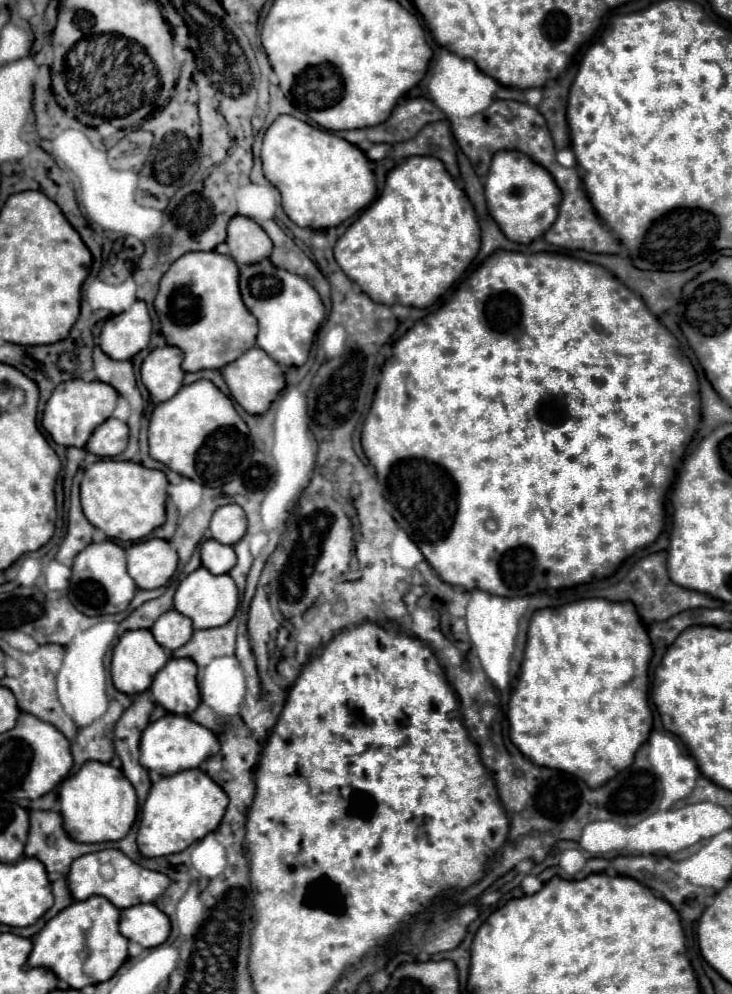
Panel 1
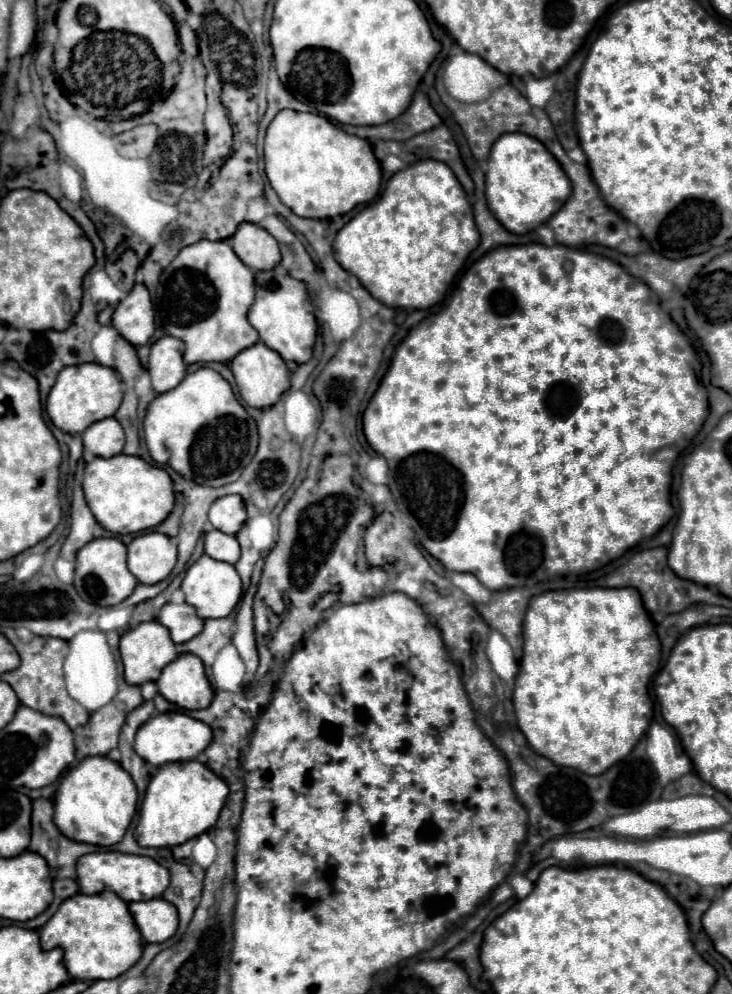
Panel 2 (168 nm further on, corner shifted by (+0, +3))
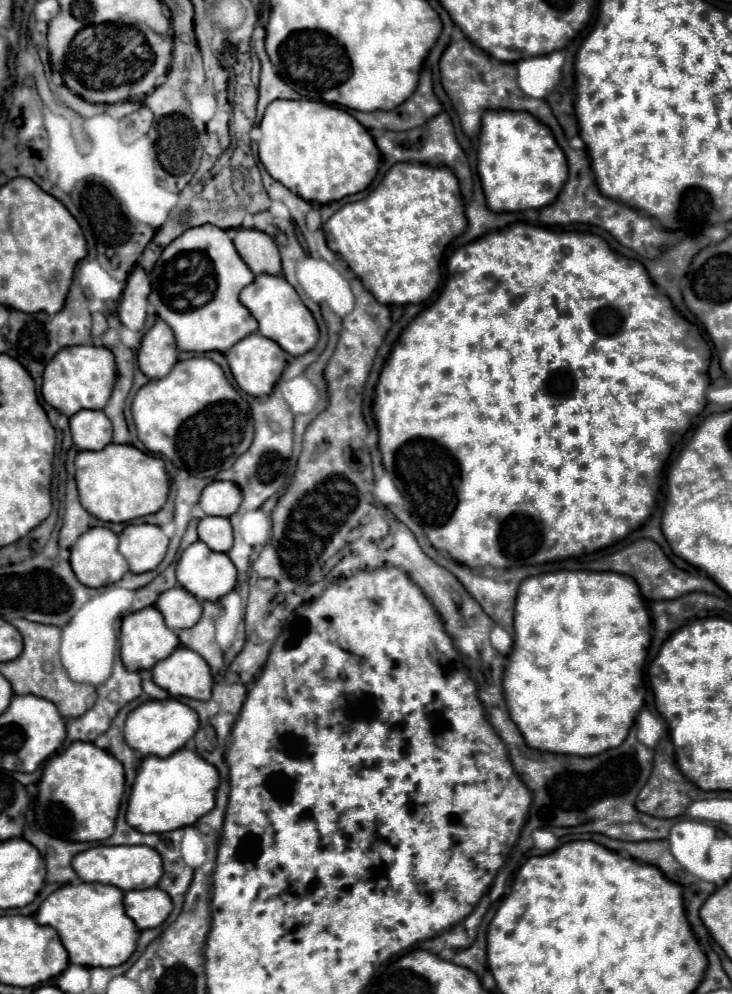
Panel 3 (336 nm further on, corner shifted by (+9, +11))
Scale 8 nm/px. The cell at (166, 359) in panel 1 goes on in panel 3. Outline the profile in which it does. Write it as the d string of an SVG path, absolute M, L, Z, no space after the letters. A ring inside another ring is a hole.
M158 320L142 340L142 346L138 350L138 366L150 380L156 380L168 376L176 362L178 350L174 332L168 328L168 324Z

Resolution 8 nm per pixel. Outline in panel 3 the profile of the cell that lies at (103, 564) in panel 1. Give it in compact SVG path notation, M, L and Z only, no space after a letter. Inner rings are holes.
M93 527L84 532L70 548L70 564L80 584L102 588L118 582L128 564L118 552L118 536L106 527Z

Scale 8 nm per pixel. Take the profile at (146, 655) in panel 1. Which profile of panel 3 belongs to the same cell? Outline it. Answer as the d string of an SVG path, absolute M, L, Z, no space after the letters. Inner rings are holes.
M152 606L152 608L142 608L140 612L128 614L122 620L122 634L120 634L120 656L122 662L128 670L150 670L158 660L170 656L174 652L174 648L178 646L178 638L176 634L172 634L172 630L164 624L162 614Z

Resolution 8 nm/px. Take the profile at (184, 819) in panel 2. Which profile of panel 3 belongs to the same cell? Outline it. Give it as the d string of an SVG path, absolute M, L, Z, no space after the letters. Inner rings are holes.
M182 748L168 758L146 756L128 798L126 822L142 834L162 834L192 826L214 808L218 784L218 770L192 750Z

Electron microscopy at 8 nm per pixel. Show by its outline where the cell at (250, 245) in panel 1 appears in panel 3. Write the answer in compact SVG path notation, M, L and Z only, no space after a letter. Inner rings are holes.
M232 228L228 230L240 258L248 268L258 274L278 274L280 272L280 252L272 236L254 228Z

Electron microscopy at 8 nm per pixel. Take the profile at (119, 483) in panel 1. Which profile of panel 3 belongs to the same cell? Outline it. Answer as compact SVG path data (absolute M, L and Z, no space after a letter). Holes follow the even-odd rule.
M108 444L100 452L78 452L76 484L82 506L104 522L130 522L154 514L164 506L170 490L170 480L160 458L120 444Z

